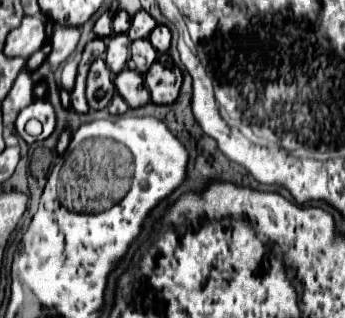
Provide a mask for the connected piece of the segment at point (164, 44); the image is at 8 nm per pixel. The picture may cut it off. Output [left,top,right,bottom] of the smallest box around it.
[149,24,171,54]

